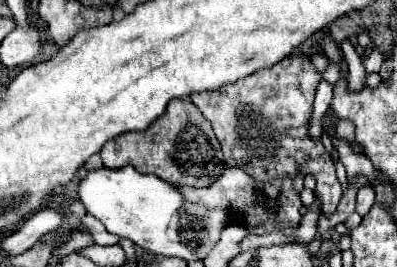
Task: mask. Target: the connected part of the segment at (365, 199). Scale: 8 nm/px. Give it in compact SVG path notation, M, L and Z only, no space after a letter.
M361 187L357 193L357 213L363 217L375 203L375 191L371 187Z

